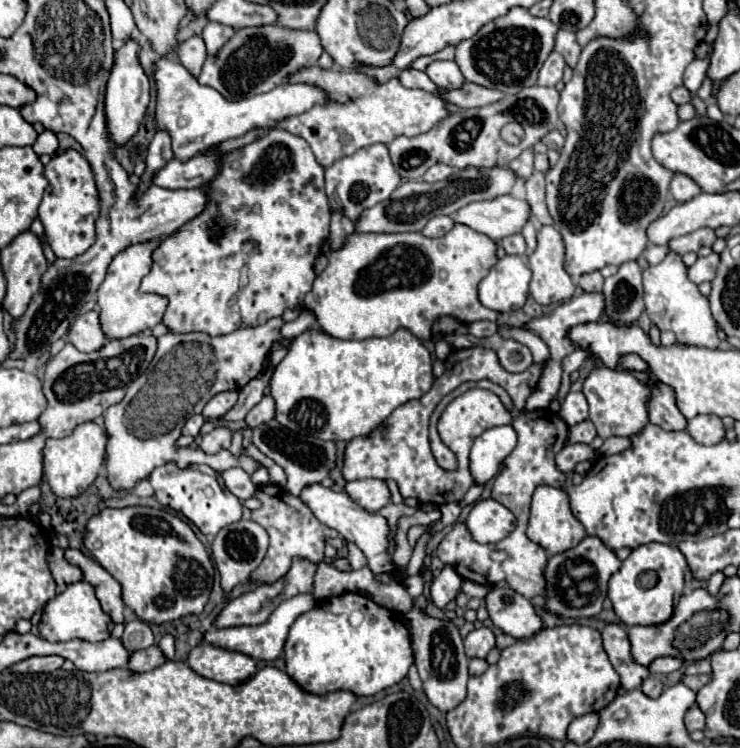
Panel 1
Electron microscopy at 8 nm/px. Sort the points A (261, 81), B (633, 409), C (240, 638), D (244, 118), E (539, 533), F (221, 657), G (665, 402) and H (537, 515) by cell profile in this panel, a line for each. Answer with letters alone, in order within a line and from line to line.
A
B
C
D
E H
F
G

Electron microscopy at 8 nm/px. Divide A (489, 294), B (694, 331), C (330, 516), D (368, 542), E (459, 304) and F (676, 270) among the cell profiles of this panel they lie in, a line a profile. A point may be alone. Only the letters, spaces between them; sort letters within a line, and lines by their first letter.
A
B F
C D
E

